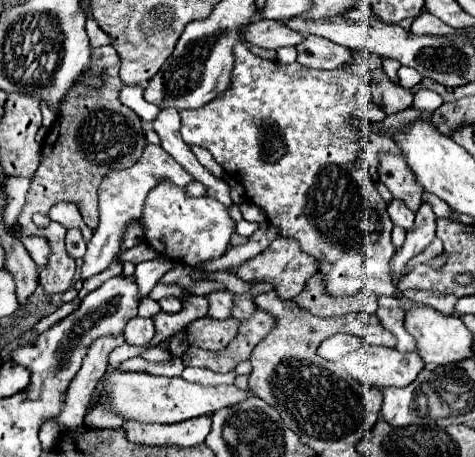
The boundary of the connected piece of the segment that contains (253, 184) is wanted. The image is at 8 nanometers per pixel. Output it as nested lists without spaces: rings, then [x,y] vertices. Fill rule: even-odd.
[[[246,46],[234,48],[236,60],[234,60],[234,72],[232,72],[230,90],[228,90],[224,96],[220,96],[218,100],[212,100],[210,104],[206,104],[206,106],[202,106],[202,108],[182,110],[182,112],[180,112],[180,118],[182,118],[182,128],[180,128],[180,132],[182,132],[182,138],[184,138],[186,144],[206,148],[206,150],[214,156],[214,160],[216,160],[224,170],[228,170],[228,174],[232,174],[234,178],[238,178],[236,182],[240,182],[240,184],[244,186],[244,192],[246,192],[248,202],[256,204],[258,208],[262,208],[262,210],[266,212],[268,222],[280,230],[280,236],[282,236],[282,238],[294,238],[294,240],[300,244],[302,252],[306,252],[306,254],[310,254],[312,258],[316,258],[316,262],[318,262],[318,266],[320,266],[320,274],[324,276],[324,290],[326,290],[326,294],[336,296],[336,298],[342,298],[342,296],[354,296],[354,294],[358,294],[358,292],[362,292],[362,290],[366,290],[366,292],[372,290],[372,292],[382,294],[382,296],[392,296],[392,294],[394,294],[394,284],[392,284],[392,280],[390,280],[390,266],[388,266],[388,264],[390,264],[390,258],[392,258],[394,252],[396,252],[396,248],[394,248],[394,244],[392,244],[392,238],[390,238],[394,224],[392,224],[392,220],[390,220],[390,216],[388,216],[388,212],[386,212],[386,202],[380,198],[380,194],[376,194],[376,202],[374,202],[372,196],[366,196],[366,194],[370,194],[370,192],[374,192],[374,190],[368,190],[368,192],[364,190],[364,186],[360,184],[360,180],[356,180],[356,176],[354,176],[354,172],[356,172],[354,166],[356,166],[356,162],[358,162],[360,158],[372,156],[372,154],[376,154],[376,152],[380,152],[380,150],[386,150],[386,152],[390,152],[390,154],[398,154],[398,146],[396,146],[390,134],[392,134],[394,130],[404,128],[408,122],[414,122],[416,118],[430,118],[431,120],[432,113],[416,110],[416,108],[413,107],[396,114],[387,115],[387,117],[379,123],[379,127],[372,126],[364,122],[364,120],[356,120],[356,126],[352,126],[352,124],[350,124],[350,114],[352,114],[358,106],[362,106],[362,104],[366,104],[366,102],[372,100],[372,92],[370,92],[370,78],[372,78],[372,74],[370,74],[370,72],[372,72],[374,68],[380,68],[380,66],[382,66],[382,60],[380,60],[378,56],[374,56],[374,54],[370,54],[370,52],[358,52],[358,50],[352,50],[352,52],[354,52],[354,60],[348,62],[346,68],[340,68],[340,70],[312,70],[312,68],[300,66],[297,62],[290,64],[290,66],[284,66],[284,64],[278,64],[276,60],[264,60],[264,58],[260,58],[260,56],[254,56]]]

